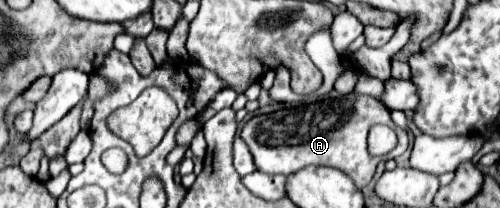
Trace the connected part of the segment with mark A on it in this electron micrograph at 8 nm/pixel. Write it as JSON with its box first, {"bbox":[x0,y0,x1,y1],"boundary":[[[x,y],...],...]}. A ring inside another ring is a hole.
{"bbox":[240,92,408,188],"boundary":[[[350,92],[346,96],[332,94],[316,102],[252,116],[240,136],[248,144],[256,168],[266,174],[290,176],[306,166],[332,166],[346,172],[358,188],[364,188],[372,180],[380,162],[398,158],[408,148],[408,134],[394,126],[390,110],[384,108],[380,100],[358,92]],[[374,124],[390,126],[398,134],[396,148],[384,156],[372,156],[368,152],[368,132]]]}

